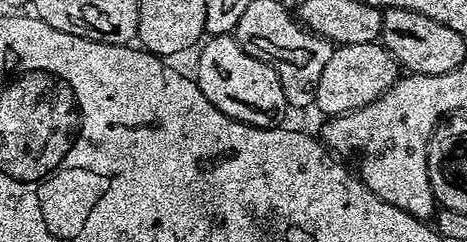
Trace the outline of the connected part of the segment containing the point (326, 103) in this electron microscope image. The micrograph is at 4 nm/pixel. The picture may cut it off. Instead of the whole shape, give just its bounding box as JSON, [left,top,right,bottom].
[313,43,399,118]

